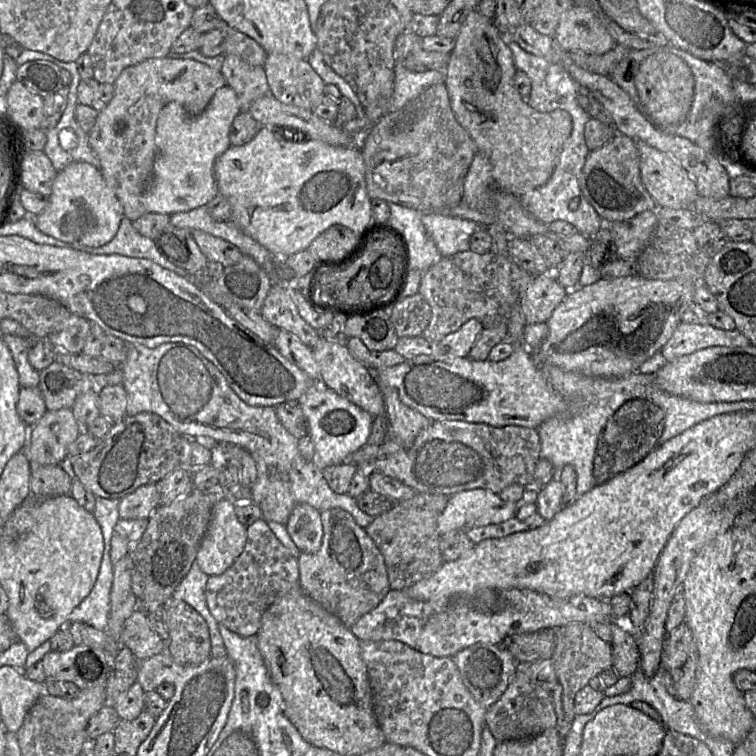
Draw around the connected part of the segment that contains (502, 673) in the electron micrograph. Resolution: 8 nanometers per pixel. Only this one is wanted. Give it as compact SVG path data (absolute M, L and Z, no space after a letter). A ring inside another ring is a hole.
M476 643L452 656L462 681L473 697L481 705L488 708L505 692L512 676L520 669L520 664L511 654L499 648L498 645Z

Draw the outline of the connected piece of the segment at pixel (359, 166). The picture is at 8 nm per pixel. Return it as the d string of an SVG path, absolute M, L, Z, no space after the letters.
M261 125L256 135L249 142L241 146L230 146L225 152L223 152L217 158L214 164L214 176L215 176L215 180L216 180L217 187L218 187L218 193L223 195L230 203L230 206L231 206L231 219L230 220L232 220L245 234L253 238L255 241L257 241L267 250L269 250L275 256L280 256L280 257L286 257L286 256L307 250L307 248L309 247L309 245L315 238L317 238L321 233L323 233L325 230L327 230L329 227L333 225L342 225L344 227L347 227L353 230L354 232L361 232L363 229L367 229L368 227L372 225L376 225L376 223L372 220L371 199L367 194L366 182L365 182L365 164L364 164L364 159L363 159L361 149L358 149L355 147L333 146L325 142L312 140L312 139L304 139L301 141L301 140L298 140L298 135L294 136L289 131L285 131L285 130L294 130L294 129Z

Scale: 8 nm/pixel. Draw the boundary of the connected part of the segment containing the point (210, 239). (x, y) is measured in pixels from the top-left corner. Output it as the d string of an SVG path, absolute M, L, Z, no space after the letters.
M201 230L190 231L201 252L209 261L221 263L224 267L238 262L244 254L235 245Z

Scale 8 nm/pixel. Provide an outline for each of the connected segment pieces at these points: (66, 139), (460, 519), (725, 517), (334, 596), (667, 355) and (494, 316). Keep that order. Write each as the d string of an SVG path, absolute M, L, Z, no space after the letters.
M27 49L22 50L21 54L15 60L15 62L18 66L21 66L28 61L33 61L33 60L49 61L57 65L58 67L67 70L71 74L71 77L72 77L70 90L68 94L67 106L63 112L62 117L57 123L57 125L45 131L46 144L43 151L51 160L57 172L63 170L66 166L68 166L69 164L73 162L86 162L99 168L98 158L95 152L90 147L89 142L88 142L88 134L83 131L83 129L79 126L79 124L77 123L75 119L75 108L78 104L77 88L79 86L79 83L82 80L79 75L76 62L63 62L46 53L36 52L36 51L27 50Z
M527 487L522 498L516 502L503 501L498 493L486 489L473 489L458 492L448 497L447 505L437 520L440 536L453 530L467 531L474 527L500 523L516 516L517 511L526 504L534 503L538 497L538 489Z
M716 492L709 494L704 498L704 500L693 510L691 510L686 516L684 516L681 521L677 524L671 536L669 537L665 547L660 553L655 567L652 572L652 577L654 581L652 602L649 612L649 623L646 632L639 635L639 650L640 650L640 669L646 675L647 678L651 678L659 670L661 666L662 652L664 643L667 637L666 630L666 619L668 615L669 607L675 594L680 591L682 584L687 576L690 569L691 562L696 554L709 542L714 540L719 535L725 533L731 527L733 527L735 514L727 509L719 501Z
M332 508L320 511L323 526L323 540L316 553L301 552L299 561L299 587L315 602L336 615L344 625L351 627L362 616L377 607L391 590L384 556L354 518L346 511Z
M681 322L660 352L667 362L709 347L744 347L750 341L738 330L722 330L710 324Z
M470 250L443 257L424 272L418 293L431 307L431 319L422 332L430 341L439 342L457 331L469 319L477 319L484 328L508 323L521 292L535 275L521 269L508 256L493 252L478 254Z

